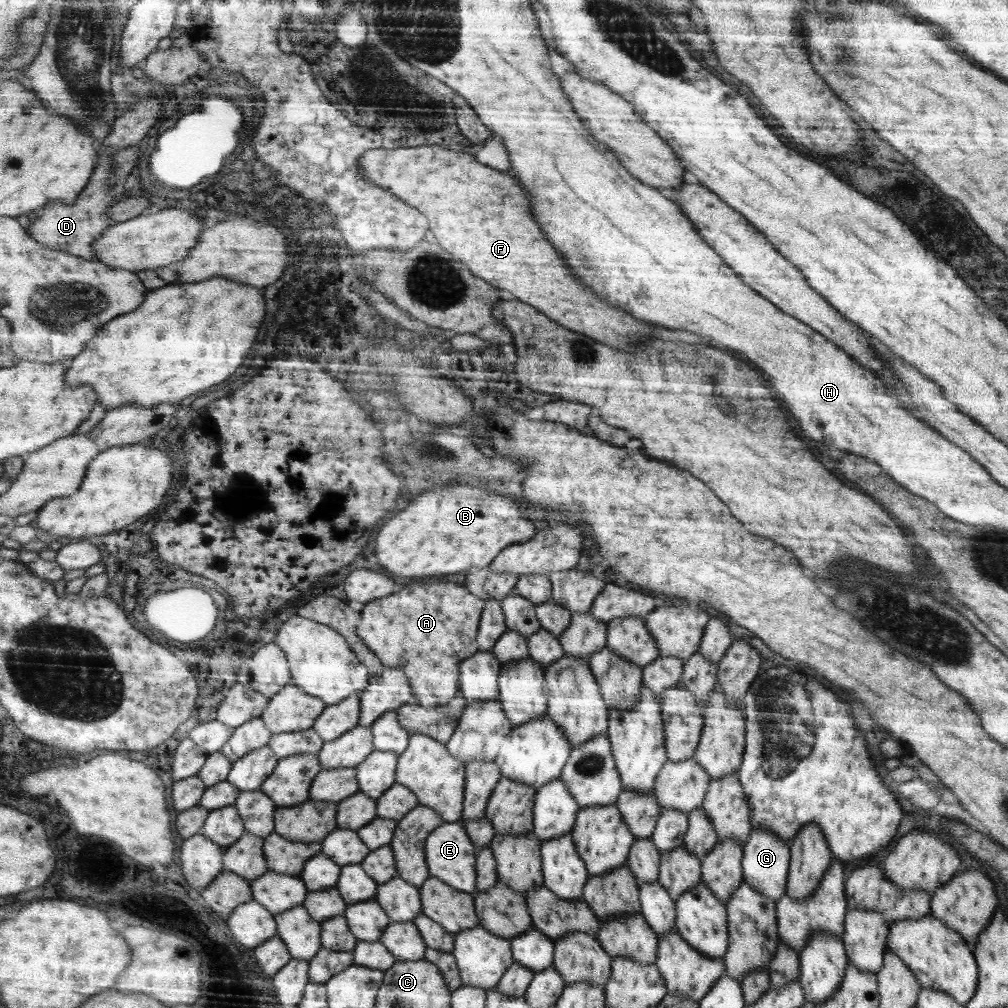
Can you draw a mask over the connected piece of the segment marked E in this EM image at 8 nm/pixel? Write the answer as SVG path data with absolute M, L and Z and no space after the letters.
M456 821L446 823L430 833L425 846L430 876L449 883L456 890L472 894L473 890L476 890L476 870L474 870L476 854L472 850L472 843L464 826Z

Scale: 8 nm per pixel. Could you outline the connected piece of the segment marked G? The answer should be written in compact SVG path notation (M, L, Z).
M756 830L752 832L749 841L744 844L744 882L754 886L754 890L773 899L775 903L788 893L791 863L792 848L788 842L780 840L772 831Z

